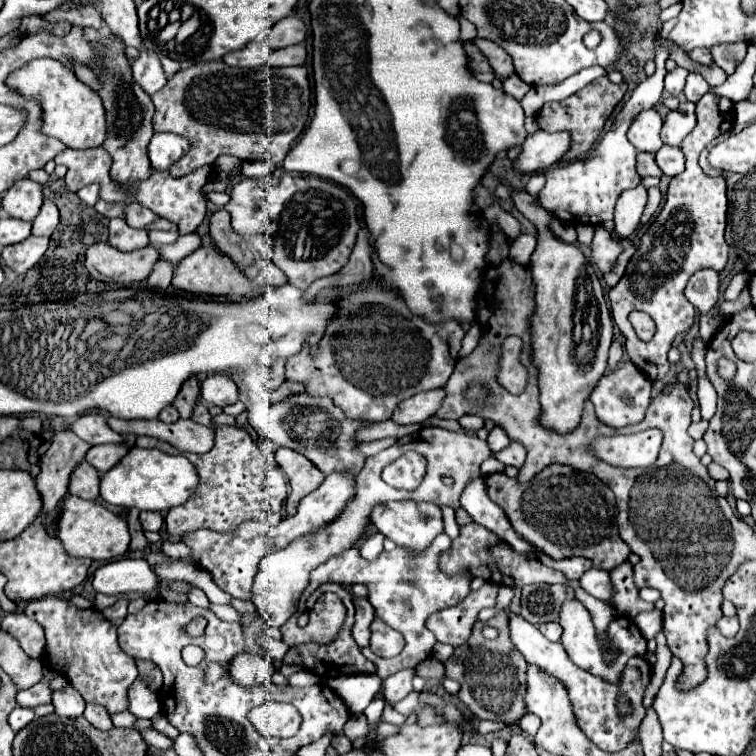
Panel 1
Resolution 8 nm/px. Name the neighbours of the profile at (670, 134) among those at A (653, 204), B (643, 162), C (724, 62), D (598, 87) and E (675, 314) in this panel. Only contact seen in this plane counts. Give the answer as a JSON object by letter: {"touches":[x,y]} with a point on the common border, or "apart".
{"A":"apart","B":"apart","C":"apart","D":"apart","E":{"touches":[693,128]}}

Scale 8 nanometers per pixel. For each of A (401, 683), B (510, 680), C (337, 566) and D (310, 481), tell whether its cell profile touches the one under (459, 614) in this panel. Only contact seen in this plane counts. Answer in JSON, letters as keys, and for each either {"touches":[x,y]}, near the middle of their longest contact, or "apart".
{"A":"apart","B":{"touches":[469,638]},"C":{"touches":[442,609]},"D":"apart"}

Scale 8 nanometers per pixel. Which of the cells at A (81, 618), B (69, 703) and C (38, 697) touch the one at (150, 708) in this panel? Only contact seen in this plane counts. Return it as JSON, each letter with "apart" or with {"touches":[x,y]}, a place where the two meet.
{"A":{"touches":[127,694]},"B":"apart","C":"apart"}

